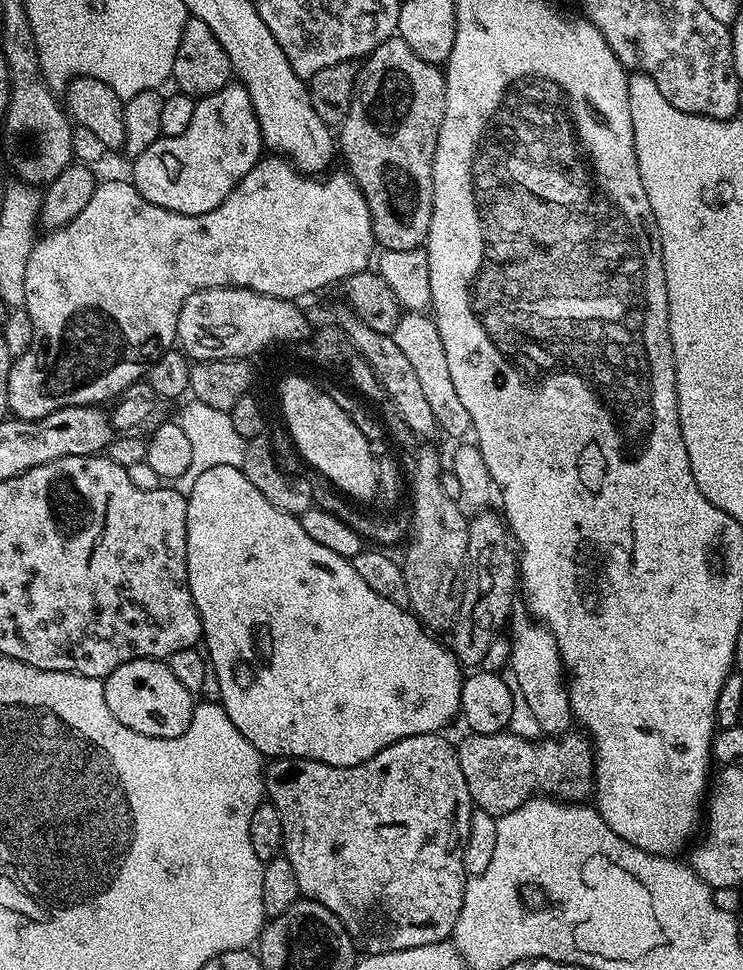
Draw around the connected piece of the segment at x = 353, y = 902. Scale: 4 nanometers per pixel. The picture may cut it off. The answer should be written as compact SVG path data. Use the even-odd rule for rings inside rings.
M427 732L410 738L402 738L386 746L374 758L358 766L330 766L317 760L299 758L276 758L264 769L264 791L267 799L278 810L282 818L284 831L283 855L287 856L290 866L294 866L294 878L298 878L301 893L307 899L326 906L344 923L344 928L352 935L352 943L365 953L397 952L410 950L414 946L430 946L445 943L455 933L458 914L464 905L464 843L470 834L470 818L474 805L470 798L470 786L466 786L466 777L462 775L462 766L458 766L456 748L446 742L442 734Z

